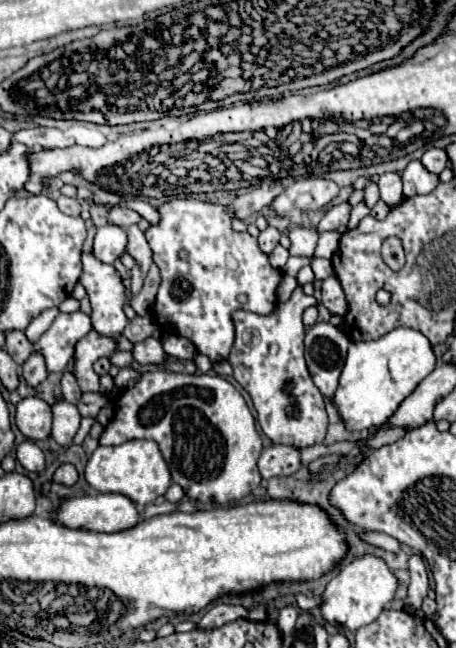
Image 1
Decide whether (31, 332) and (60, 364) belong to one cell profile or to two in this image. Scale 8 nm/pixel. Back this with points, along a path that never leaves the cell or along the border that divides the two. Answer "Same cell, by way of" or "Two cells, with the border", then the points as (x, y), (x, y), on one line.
Two cells, with the border (34, 344), (36, 344), (37, 340), (40, 340), (40, 337), (44, 335), (44, 333), (52, 326), (54, 319), (56, 319), (56, 317), (61, 312)

